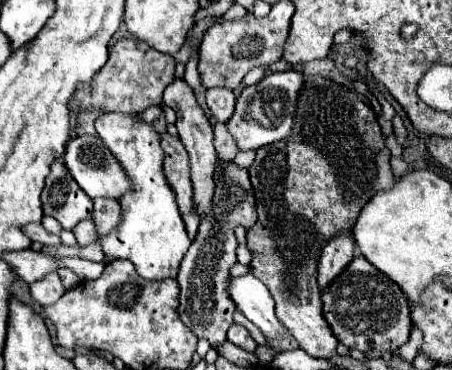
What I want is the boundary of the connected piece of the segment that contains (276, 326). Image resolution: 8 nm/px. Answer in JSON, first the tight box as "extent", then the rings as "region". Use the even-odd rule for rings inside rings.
{"extent":[230,273,286,343],"region":[[[252,273],[244,277],[230,277],[230,297],[236,307],[262,331],[270,343],[284,339],[286,327],[274,313],[274,301],[266,285]]]}

